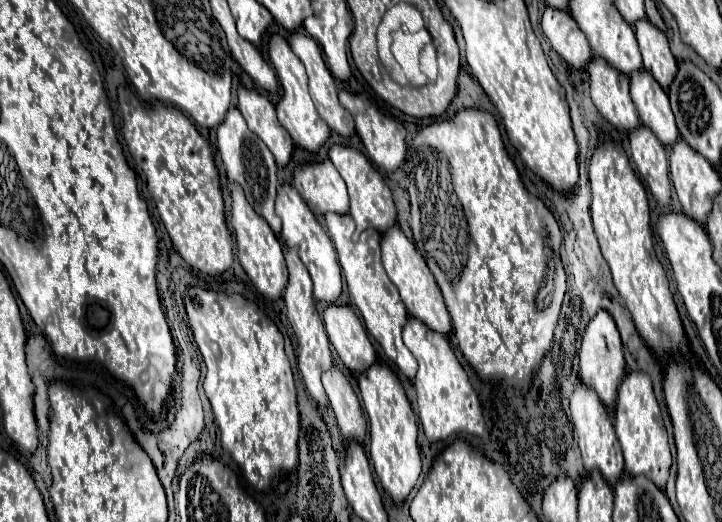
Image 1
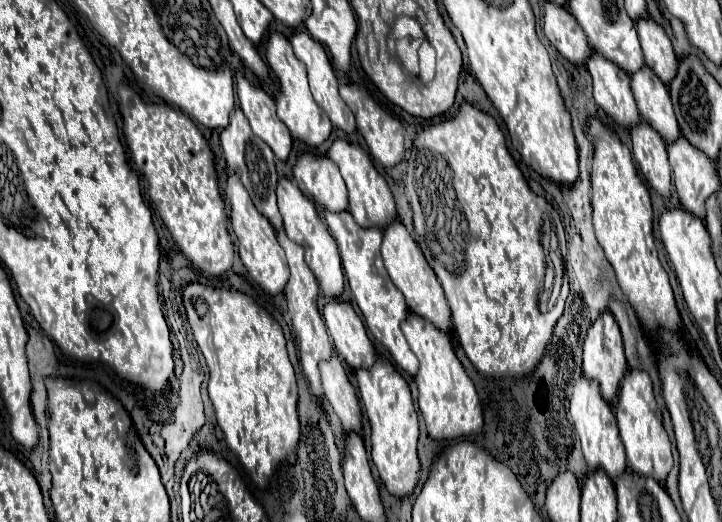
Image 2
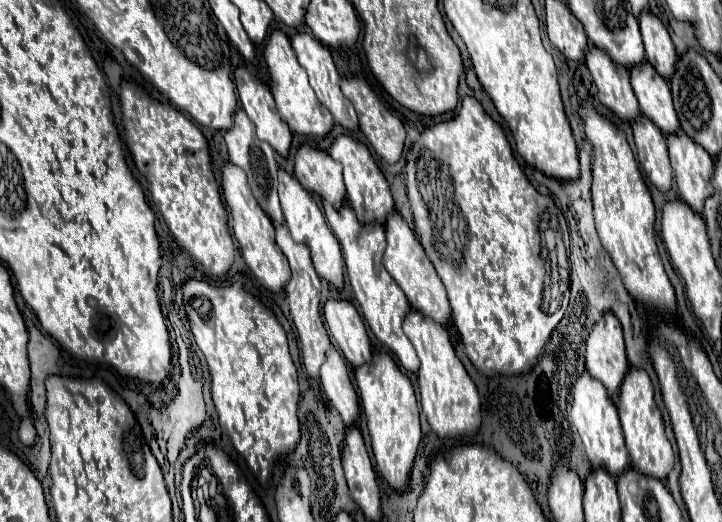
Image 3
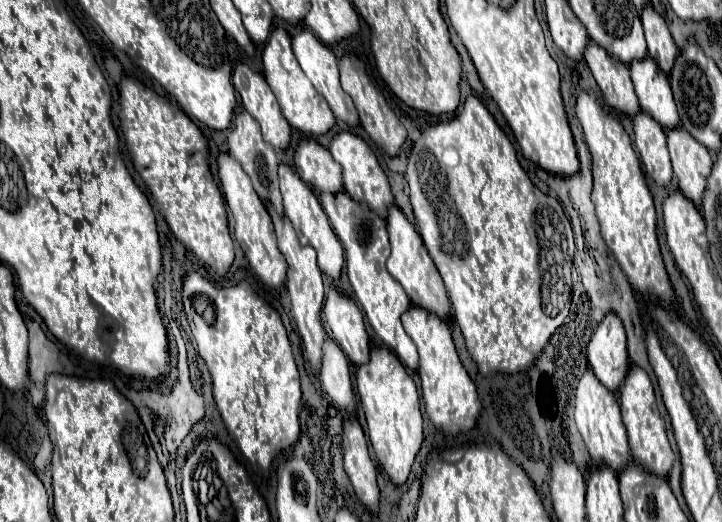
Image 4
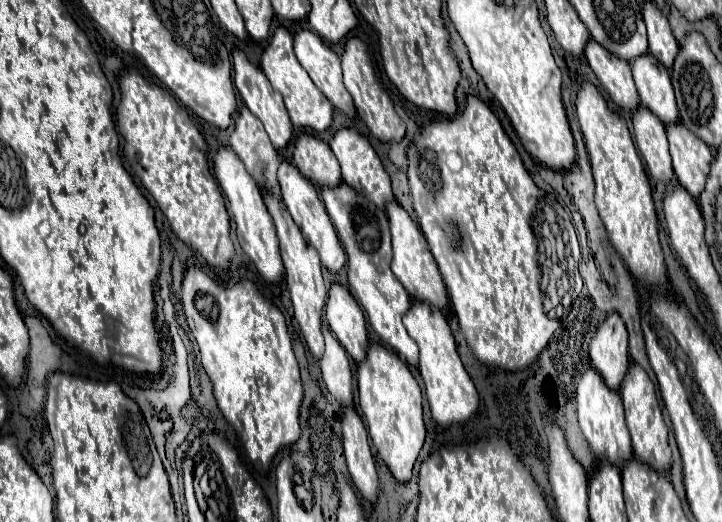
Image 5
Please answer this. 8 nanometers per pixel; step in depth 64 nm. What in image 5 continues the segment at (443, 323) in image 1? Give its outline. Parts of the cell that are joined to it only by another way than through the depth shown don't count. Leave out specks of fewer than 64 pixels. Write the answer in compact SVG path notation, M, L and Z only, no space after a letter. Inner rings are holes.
M388 202L386 204L386 214L390 220L390 234L392 234L392 248L394 248L394 258L392 258L392 272L394 276L402 282L402 286L406 288L406 292L420 302L426 302L438 310L444 310L448 306L448 294L446 294L446 286L442 282L442 276L438 272L438 266L434 262L432 252L428 250L426 238L420 232L418 224L408 216L408 212L396 202Z

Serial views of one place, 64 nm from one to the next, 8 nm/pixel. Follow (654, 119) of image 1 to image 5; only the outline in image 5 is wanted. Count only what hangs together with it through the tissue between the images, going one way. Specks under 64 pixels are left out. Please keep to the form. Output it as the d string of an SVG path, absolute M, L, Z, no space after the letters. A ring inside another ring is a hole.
M644 54L632 60L632 76L642 106L654 112L664 124L676 124L678 108L666 68L652 54Z

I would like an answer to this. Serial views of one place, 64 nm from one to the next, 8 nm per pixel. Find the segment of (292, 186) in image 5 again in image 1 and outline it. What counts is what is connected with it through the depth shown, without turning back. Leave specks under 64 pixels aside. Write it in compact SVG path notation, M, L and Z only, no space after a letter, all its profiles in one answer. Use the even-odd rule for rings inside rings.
M284 184L278 188L278 198L276 198L276 214L282 220L282 232L280 238L288 248L298 248L298 256L304 262L304 266L310 272L312 284L314 284L314 298L322 302L334 302L340 292L342 292L342 272L336 260L336 250L332 240L328 238L326 230L318 224L310 208L306 208L306 202L300 198L296 188L290 184Z

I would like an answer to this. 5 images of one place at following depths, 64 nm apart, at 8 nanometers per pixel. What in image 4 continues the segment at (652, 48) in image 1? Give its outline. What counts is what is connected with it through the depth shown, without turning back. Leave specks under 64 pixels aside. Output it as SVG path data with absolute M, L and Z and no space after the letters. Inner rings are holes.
M648 4L642 14L640 14L642 26L644 26L644 36L646 36L646 44L648 44L648 56L652 60L656 60L656 64L660 66L662 72L670 74L674 60L678 56L678 48L670 36L670 30L664 22L664 18L654 12L654 8Z

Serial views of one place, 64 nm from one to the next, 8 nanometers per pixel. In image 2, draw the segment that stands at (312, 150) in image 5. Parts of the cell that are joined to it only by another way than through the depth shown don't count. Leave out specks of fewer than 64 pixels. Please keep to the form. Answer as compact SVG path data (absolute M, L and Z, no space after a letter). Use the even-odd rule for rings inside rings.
M302 154L294 166L294 180L302 194L324 210L348 210L348 192L344 188L344 180L328 156Z

